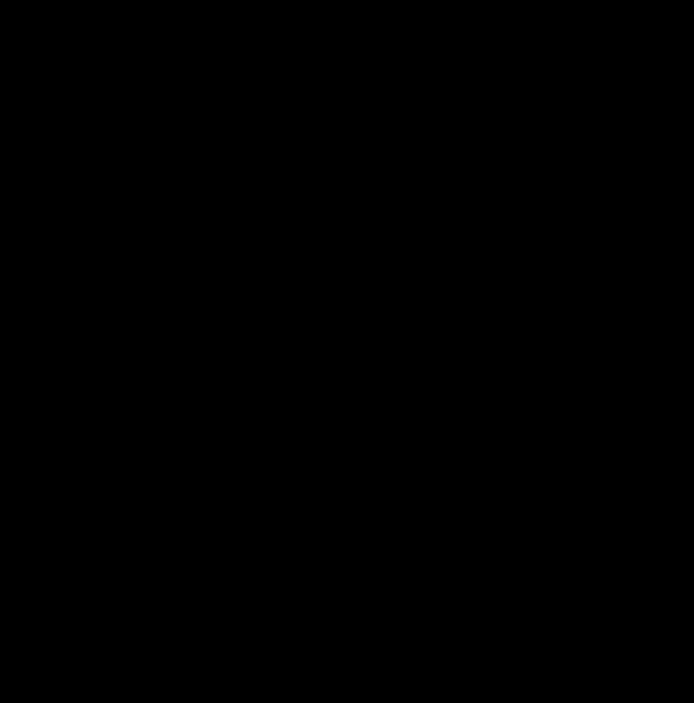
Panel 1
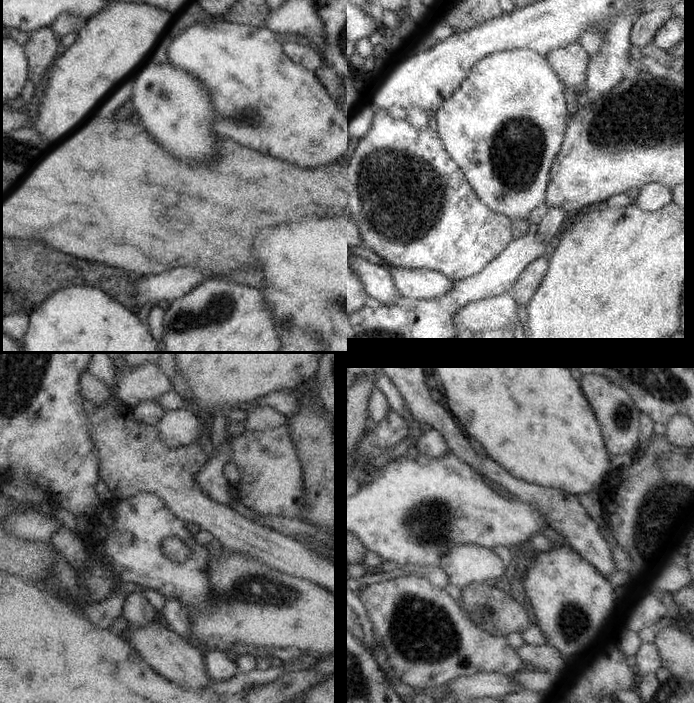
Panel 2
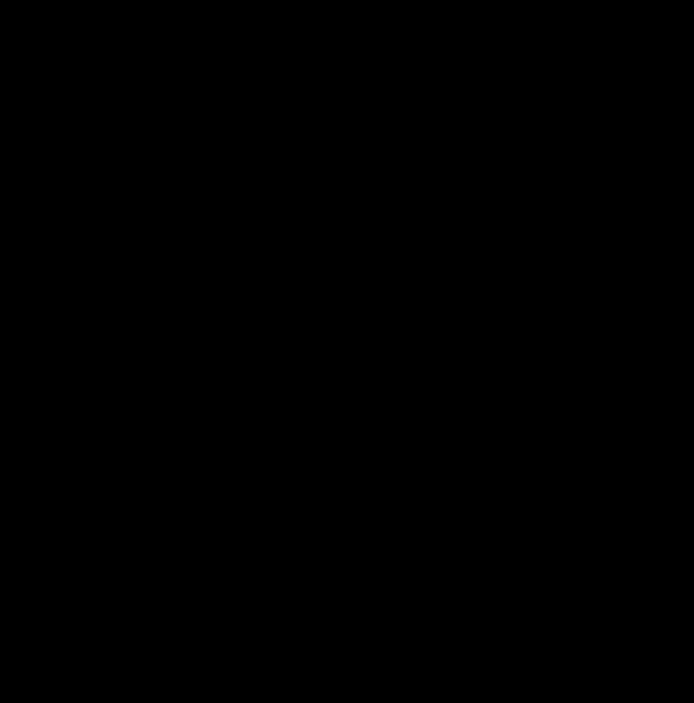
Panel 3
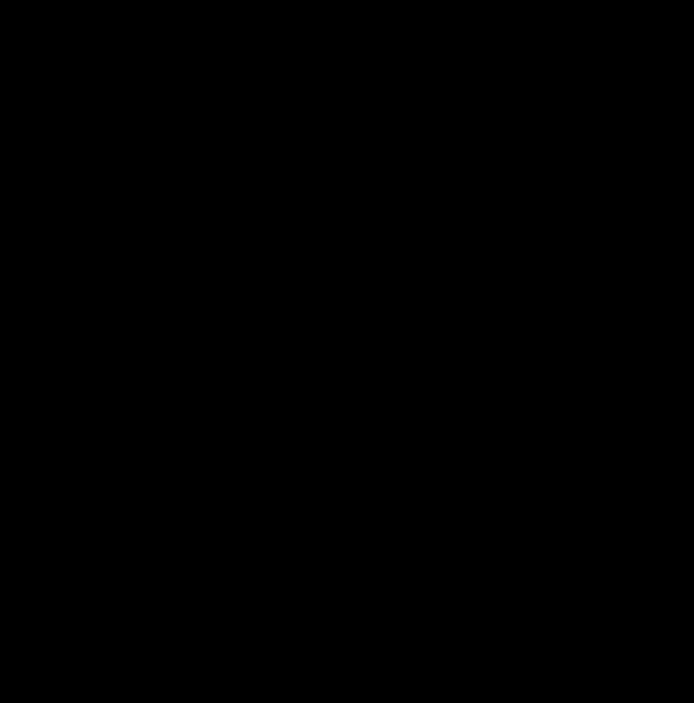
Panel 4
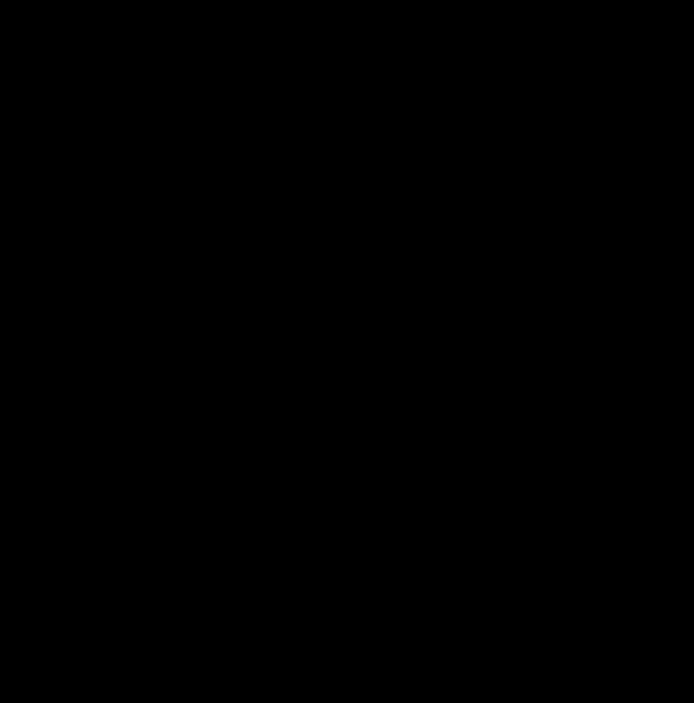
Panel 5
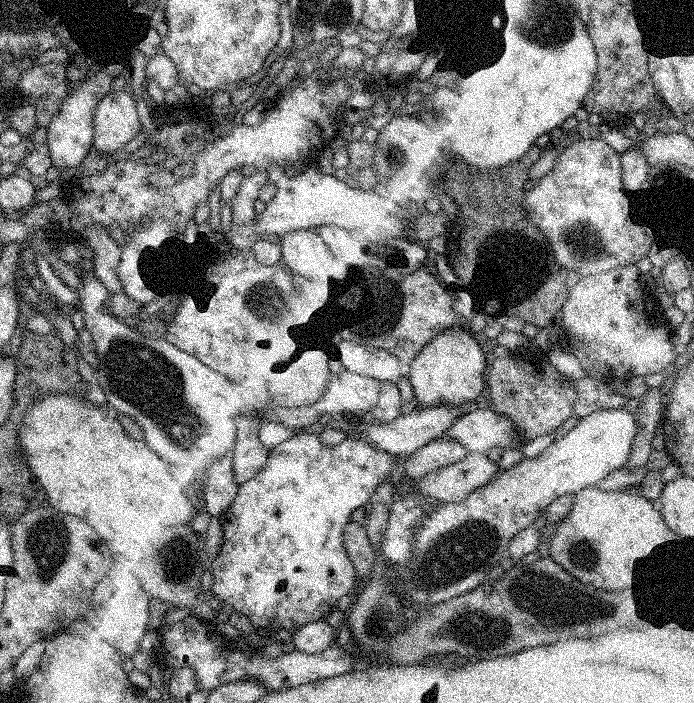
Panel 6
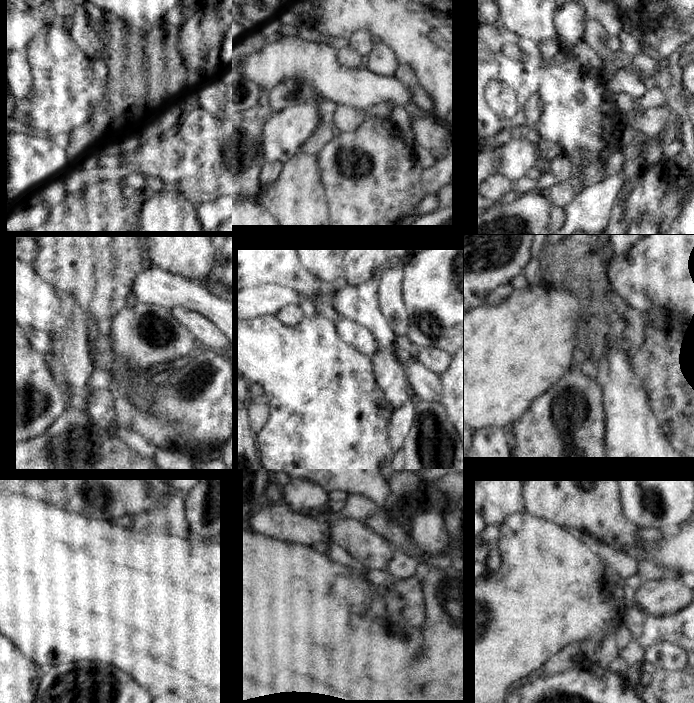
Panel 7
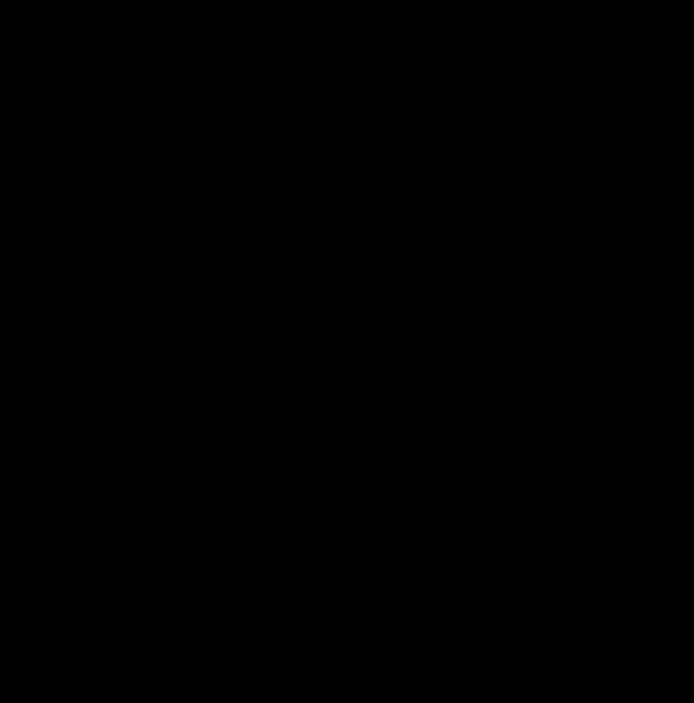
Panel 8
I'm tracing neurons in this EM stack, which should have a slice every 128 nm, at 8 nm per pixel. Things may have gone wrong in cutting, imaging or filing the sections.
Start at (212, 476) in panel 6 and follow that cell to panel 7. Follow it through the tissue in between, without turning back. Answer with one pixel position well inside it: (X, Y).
(391, 378)

